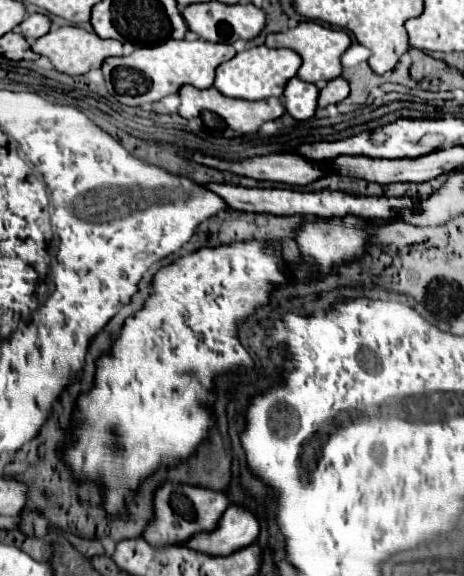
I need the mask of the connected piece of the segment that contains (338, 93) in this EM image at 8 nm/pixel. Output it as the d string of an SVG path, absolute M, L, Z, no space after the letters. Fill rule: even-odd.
M336 77L332 81L326 83L326 91L320 91L320 97L318 97L318 107L326 107L330 103L340 103L348 97L350 93L350 87L348 87L348 81L342 79L342 77ZM322 93L326 93L326 97L322 97ZM326 99L326 103L324 103Z

